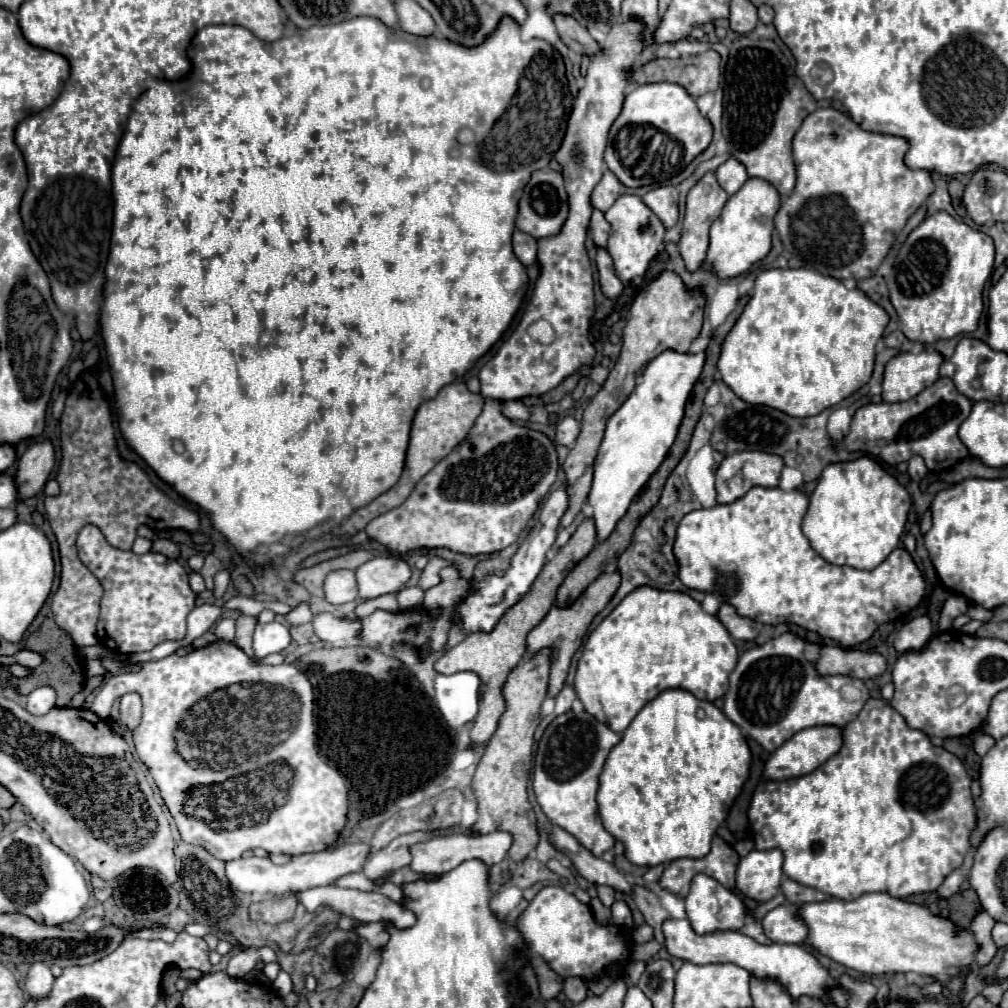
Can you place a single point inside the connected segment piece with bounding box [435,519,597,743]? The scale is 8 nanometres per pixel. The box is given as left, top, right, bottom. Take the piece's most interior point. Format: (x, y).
(492, 656)

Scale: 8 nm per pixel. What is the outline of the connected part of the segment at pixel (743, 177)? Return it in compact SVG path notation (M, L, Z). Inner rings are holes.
M729 157L723 165L717 167L715 175L717 175L719 185L721 185L729 195L737 193L737 191L741 189L741 185L749 179L747 169L743 167L743 163L739 163L737 159L731 159L731 157Z

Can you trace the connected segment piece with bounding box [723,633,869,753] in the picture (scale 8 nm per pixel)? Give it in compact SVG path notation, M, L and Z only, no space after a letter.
M783 633L765 645L747 649L729 675L729 691L725 695L723 713L755 739L765 751L777 751L787 739L807 727L839 725L845 727L855 719L869 699L869 691L861 679L845 675L819 675L815 665L803 655L805 641L793 633Z

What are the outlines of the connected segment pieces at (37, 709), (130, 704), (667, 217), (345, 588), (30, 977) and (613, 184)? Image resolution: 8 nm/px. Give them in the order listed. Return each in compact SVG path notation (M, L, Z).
M39 687L27 695L27 711L33 715L45 715L55 707L55 691L51 687Z
M127 693L121 697L121 721L127 727L137 727L139 719L141 719L141 701L139 695L135 693Z
M657 187L643 197L645 205L663 221L669 229L679 221L679 189L677 187Z
M339 569L339 571L329 573L325 577L323 589L325 589L325 599L333 605L349 603L359 597L357 583L355 583L355 571L351 569Z
M33 963L27 973L25 989L31 999L43 1001L43 999L47 999L47 995L51 995L53 981L55 981L55 977L51 975L51 969L47 963Z
M605 171L599 185L595 187L595 191L591 195L591 205L605 213L619 195L621 195L621 183L617 181L617 177L611 171Z

